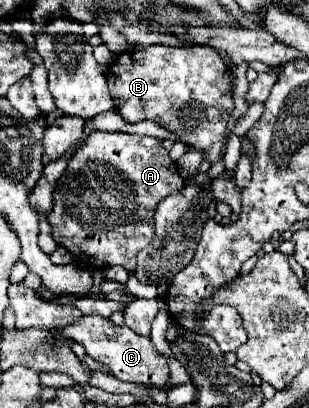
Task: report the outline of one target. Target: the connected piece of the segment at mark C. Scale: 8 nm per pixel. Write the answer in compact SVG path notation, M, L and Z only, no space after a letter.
M83 315L73 325L59 329L59 335L63 335L65 339L69 339L73 343L83 345L89 357L107 365L109 371L113 373L113 377L117 377L121 381L135 383L135 385L155 385L155 387L171 385L167 357L157 353L157 349L153 347L149 337L133 333L127 325L115 325L109 319L99 317L99 315Z

